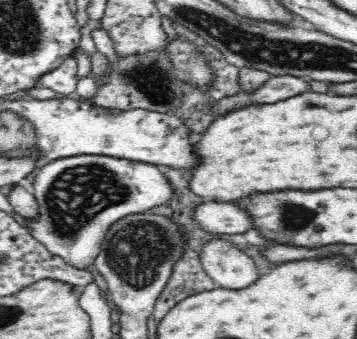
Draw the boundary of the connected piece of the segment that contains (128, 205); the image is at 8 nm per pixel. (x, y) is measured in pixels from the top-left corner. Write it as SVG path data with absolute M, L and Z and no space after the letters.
M78 155L78 157L58 159L42 167L36 173L38 175L34 179L34 195L40 205L40 219L30 221L28 229L54 255L62 255L62 259L66 259L78 269L88 269L94 265L94 259L98 257L100 247L104 243L104 237L110 231L110 227L116 225L116 221L130 217L130 215L146 215L150 213L150 209L170 203L176 195L174 183L170 183L156 165L136 163L130 159L114 159L114 157L102 157L102 155Z

